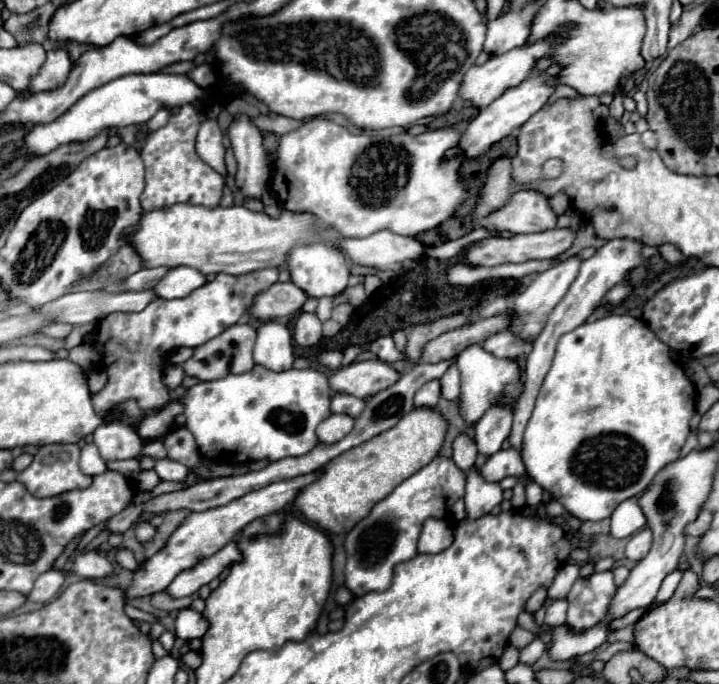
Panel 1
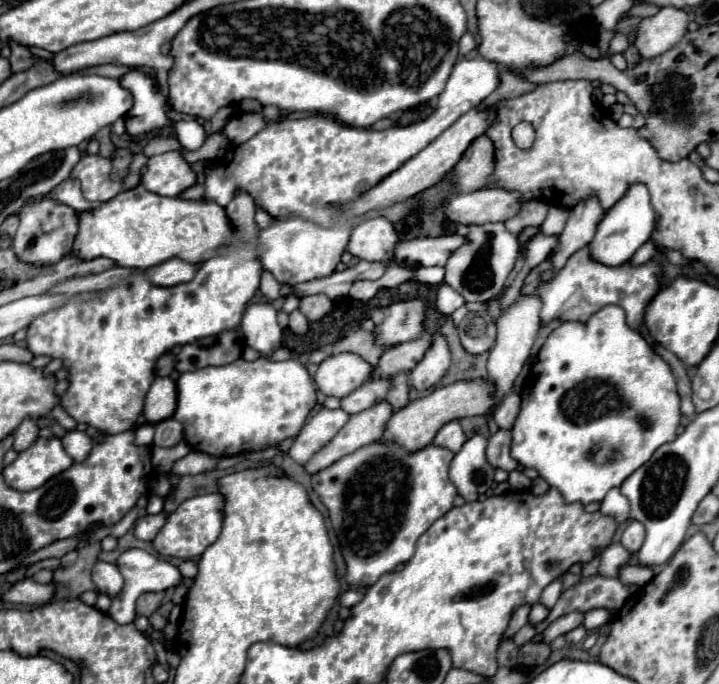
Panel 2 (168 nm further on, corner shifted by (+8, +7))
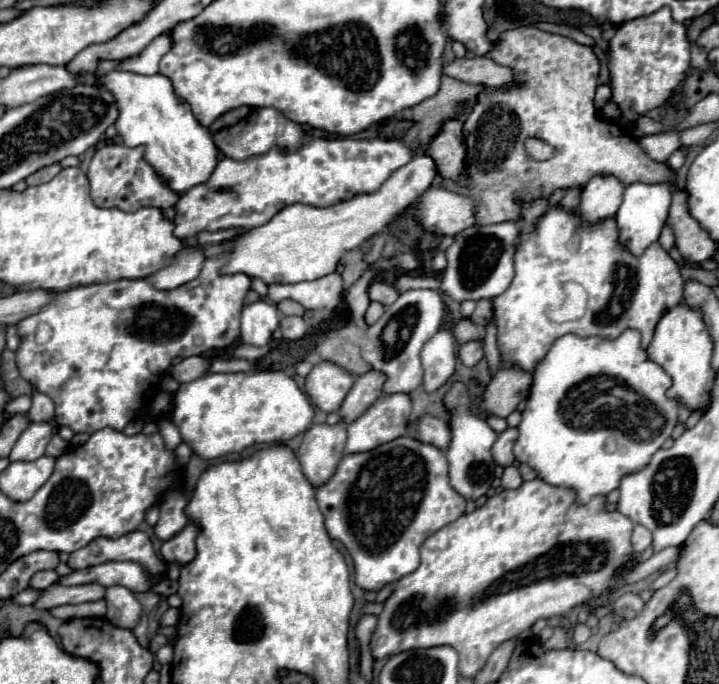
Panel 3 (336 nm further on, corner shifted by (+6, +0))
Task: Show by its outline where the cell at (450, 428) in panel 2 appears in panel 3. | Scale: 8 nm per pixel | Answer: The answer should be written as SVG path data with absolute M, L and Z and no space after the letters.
M424 415L414 423L414 433L422 443L430 443L436 445L438 449L446 451L450 441L452 441L452 431L450 425L438 417L432 415Z

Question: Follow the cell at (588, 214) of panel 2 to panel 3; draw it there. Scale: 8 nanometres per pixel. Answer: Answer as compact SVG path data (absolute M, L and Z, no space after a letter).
M594 177L584 189L578 207L578 215L588 225L598 225L608 217L614 217L622 203L624 187L614 177Z

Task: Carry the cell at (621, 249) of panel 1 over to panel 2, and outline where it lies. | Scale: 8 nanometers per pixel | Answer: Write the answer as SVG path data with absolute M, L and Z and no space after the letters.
M632 184L628 186L628 190L624 192L624 196L606 212L604 220L598 224L598 230L590 242L590 250L592 256L606 264L606 266L620 266L626 260L630 260L634 256L634 252L652 236L654 230L654 222L656 222L656 214L654 208L650 204L650 192L644 184Z

